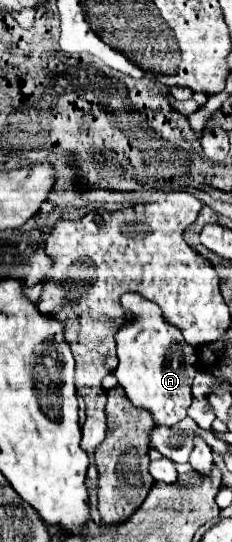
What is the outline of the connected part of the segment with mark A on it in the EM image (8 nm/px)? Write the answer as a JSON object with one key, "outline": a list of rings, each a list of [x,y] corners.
{"outline":[[[125,293],[121,303],[137,317],[117,335],[119,365],[115,369],[115,377],[131,405],[149,411],[155,425],[177,425],[187,417],[187,409],[193,401],[191,383],[197,363],[195,349],[183,341],[181,331],[175,331],[161,319],[161,311],[155,303],[147,303],[147,299],[139,299],[135,293]]]}

